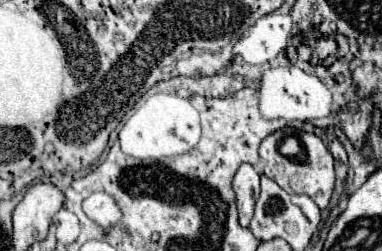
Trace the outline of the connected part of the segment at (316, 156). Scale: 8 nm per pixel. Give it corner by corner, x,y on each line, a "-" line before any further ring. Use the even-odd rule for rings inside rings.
279,129
275,133
271,133
269,137
263,139
261,149
259,149
259,157
261,157
261,167
263,167
263,175
273,179
277,185
281,185
285,191
289,193
305,193
309,195
321,209
325,209
329,205
333,187
335,187
335,161
333,155
329,151
329,147
323,143
321,137
317,137
315,133
307,133
307,131
299,131
299,129
-
295,137
299,149
291,155
283,155
281,153
281,145
289,139

